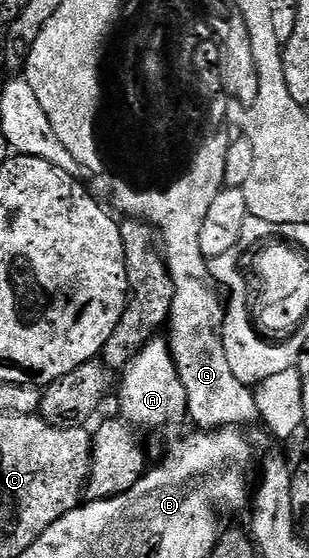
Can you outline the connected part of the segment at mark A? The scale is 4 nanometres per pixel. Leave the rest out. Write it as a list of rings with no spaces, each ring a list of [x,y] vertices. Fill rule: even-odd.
[[[155,339],[148,342],[147,345],[136,354],[129,365],[126,366],[121,374],[122,386],[117,386],[116,397],[118,393],[118,409],[121,420],[135,430],[142,429],[170,429],[173,425],[178,425],[183,420],[187,420],[186,412],[186,392],[184,391],[184,383],[180,383],[180,371],[174,362],[174,356],[170,350],[169,340]]]

